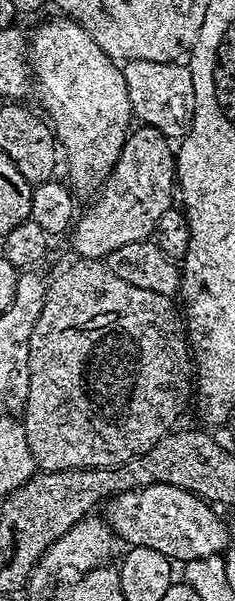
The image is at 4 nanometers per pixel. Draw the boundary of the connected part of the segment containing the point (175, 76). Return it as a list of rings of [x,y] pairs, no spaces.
[[[125,61],[122,68],[126,95],[130,95],[132,116],[137,122],[162,131],[169,139],[182,139],[190,131],[194,119],[194,79],[187,64],[180,61]]]

